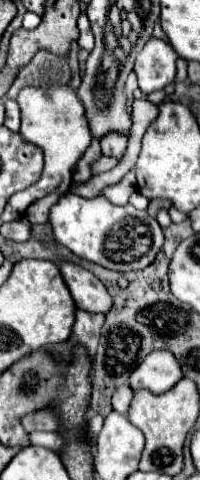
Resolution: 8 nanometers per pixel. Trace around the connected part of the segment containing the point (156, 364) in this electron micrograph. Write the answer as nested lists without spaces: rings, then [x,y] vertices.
[[[152,351],[132,373],[130,387],[134,391],[148,389],[150,393],[166,393],[182,379],[182,369],[170,351]]]

